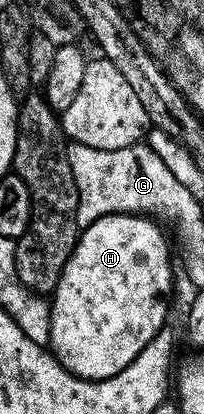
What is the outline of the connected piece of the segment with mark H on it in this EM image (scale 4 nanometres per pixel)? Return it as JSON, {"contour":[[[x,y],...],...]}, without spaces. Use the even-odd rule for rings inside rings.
{"contour":[[[111,213],[107,217],[96,219],[91,225],[85,226],[81,230],[78,244],[75,245],[68,263],[58,280],[58,286],[54,288],[52,300],[50,301],[50,344],[48,346],[54,358],[68,370],[73,377],[79,377],[85,381],[103,381],[109,377],[116,376],[120,371],[124,371],[136,359],[140,351],[150,340],[163,328],[166,321],[166,292],[170,289],[170,257],[166,254],[166,241],[162,238],[162,233],[153,225],[153,220],[142,215],[131,215],[129,213]]]}

